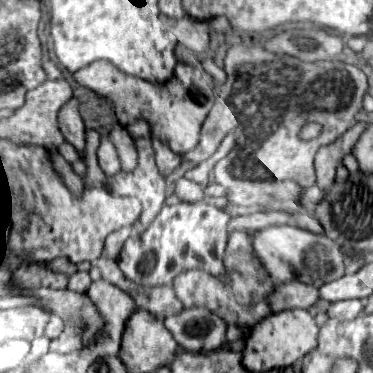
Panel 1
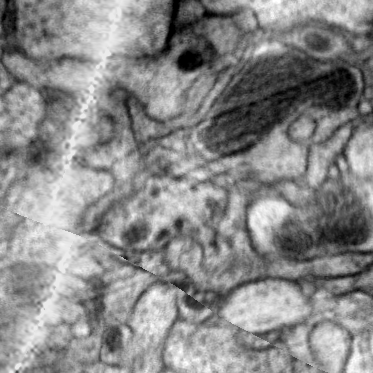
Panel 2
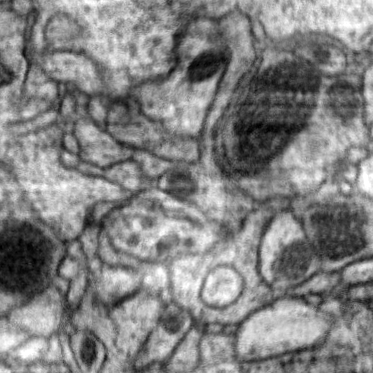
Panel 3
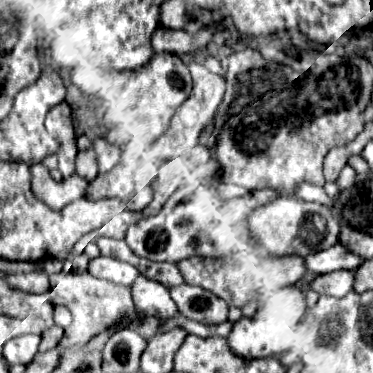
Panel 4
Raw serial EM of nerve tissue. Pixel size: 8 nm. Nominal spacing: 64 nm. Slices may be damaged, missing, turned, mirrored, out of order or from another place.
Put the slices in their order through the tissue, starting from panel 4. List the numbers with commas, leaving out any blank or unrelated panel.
4, 1, 2, 3

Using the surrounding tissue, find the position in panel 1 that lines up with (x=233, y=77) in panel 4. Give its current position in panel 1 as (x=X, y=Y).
(x=229, y=70)

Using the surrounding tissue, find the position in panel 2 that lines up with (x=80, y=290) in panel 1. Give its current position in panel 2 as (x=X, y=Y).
(x=87, y=274)

